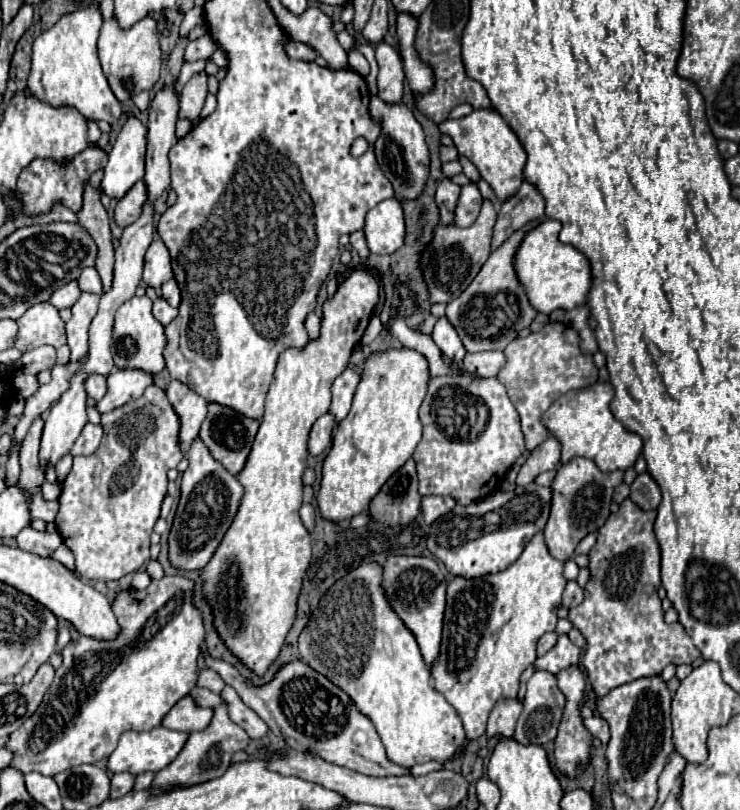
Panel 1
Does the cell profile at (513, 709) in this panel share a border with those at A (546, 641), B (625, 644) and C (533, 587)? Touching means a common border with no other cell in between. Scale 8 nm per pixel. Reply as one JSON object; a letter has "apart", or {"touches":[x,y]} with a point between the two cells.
{"A":"apart","B":"apart","C":{"touches":[493,707]}}

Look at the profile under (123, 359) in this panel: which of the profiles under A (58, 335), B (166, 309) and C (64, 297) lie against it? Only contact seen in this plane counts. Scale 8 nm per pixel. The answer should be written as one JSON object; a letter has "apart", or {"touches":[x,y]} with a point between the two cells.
{"A":"apart","B":{"touches":[155,316]},"C":"apart"}

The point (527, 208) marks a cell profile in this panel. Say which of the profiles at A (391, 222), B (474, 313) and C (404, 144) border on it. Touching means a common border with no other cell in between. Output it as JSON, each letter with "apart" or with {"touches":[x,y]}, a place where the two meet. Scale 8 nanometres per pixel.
{"A":"apart","B":{"touches":[513,233]},"C":"apart"}

